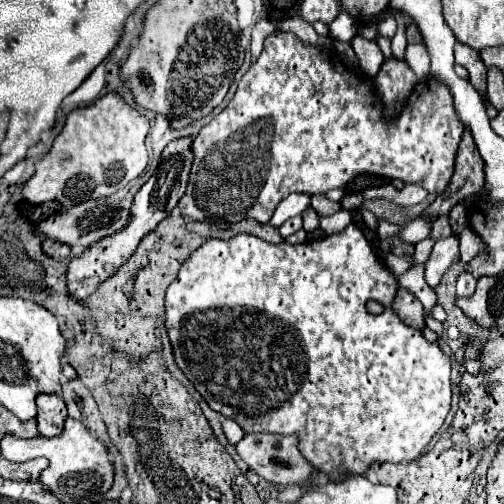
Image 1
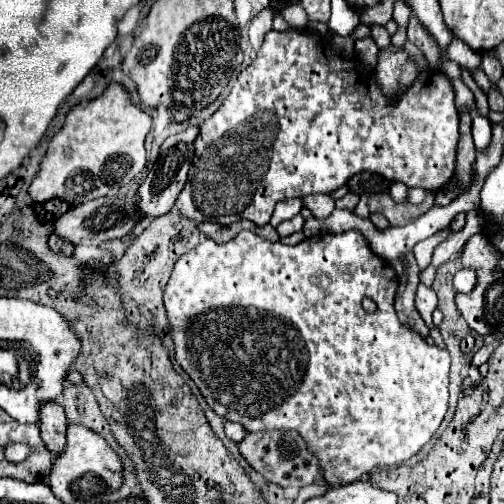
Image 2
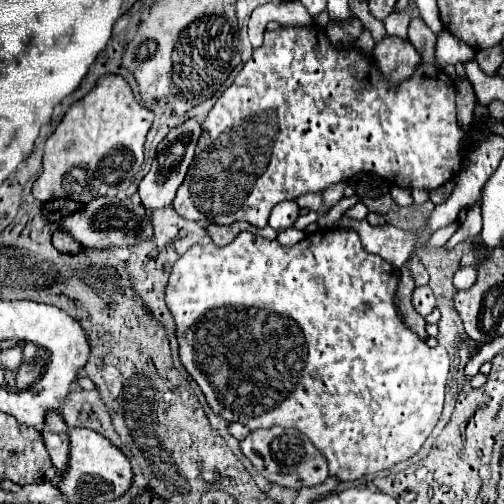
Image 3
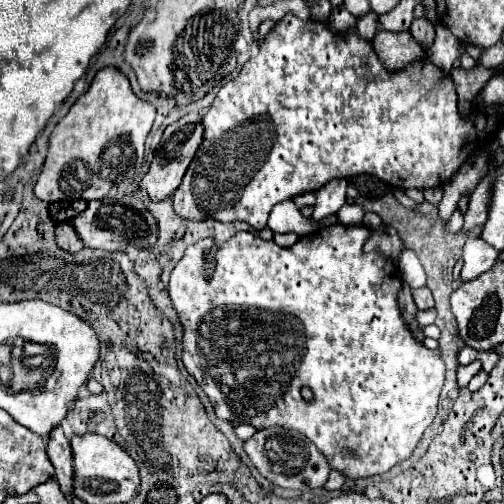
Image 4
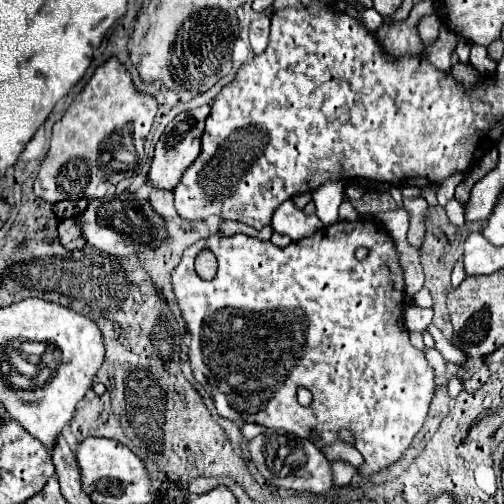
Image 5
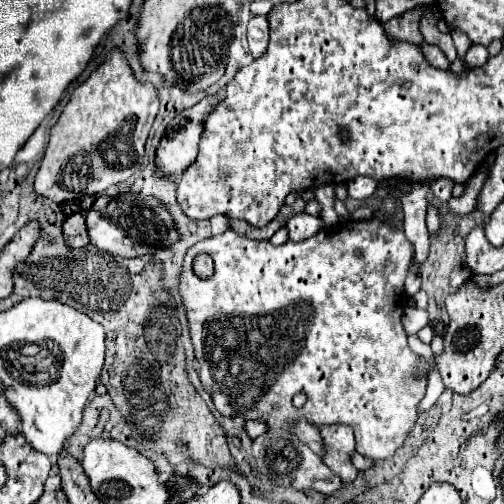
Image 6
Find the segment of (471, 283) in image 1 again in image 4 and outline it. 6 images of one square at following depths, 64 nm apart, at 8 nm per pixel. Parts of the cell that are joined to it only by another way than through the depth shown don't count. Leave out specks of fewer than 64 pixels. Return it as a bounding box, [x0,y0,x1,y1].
[462,236,500,282]

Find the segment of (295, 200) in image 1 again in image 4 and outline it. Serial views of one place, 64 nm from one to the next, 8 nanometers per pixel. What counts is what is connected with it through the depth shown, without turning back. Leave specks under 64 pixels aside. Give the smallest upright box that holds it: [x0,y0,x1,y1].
[268,200,318,236]

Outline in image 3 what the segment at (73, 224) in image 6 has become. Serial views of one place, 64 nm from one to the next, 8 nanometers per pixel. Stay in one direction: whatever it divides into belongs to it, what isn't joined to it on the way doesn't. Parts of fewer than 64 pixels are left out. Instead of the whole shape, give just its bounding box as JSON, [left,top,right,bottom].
[52,228,82,254]

